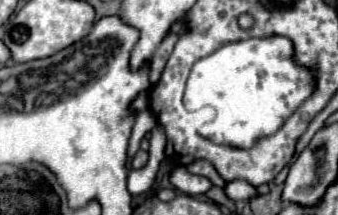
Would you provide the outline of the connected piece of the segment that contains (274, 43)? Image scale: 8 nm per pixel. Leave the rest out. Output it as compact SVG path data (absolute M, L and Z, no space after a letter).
M265 36L265 38L247 38L239 42L227 42L221 44L215 52L211 52L205 58L199 58L191 74L187 78L183 104L187 112L201 112L201 110L213 110L211 118L199 126L199 134L215 144L231 146L231 148L253 148L257 140L275 134L285 120L303 104L303 100L311 98L311 92L315 92L317 84L317 72L315 68L301 66L295 60L295 48L291 40L285 36Z

